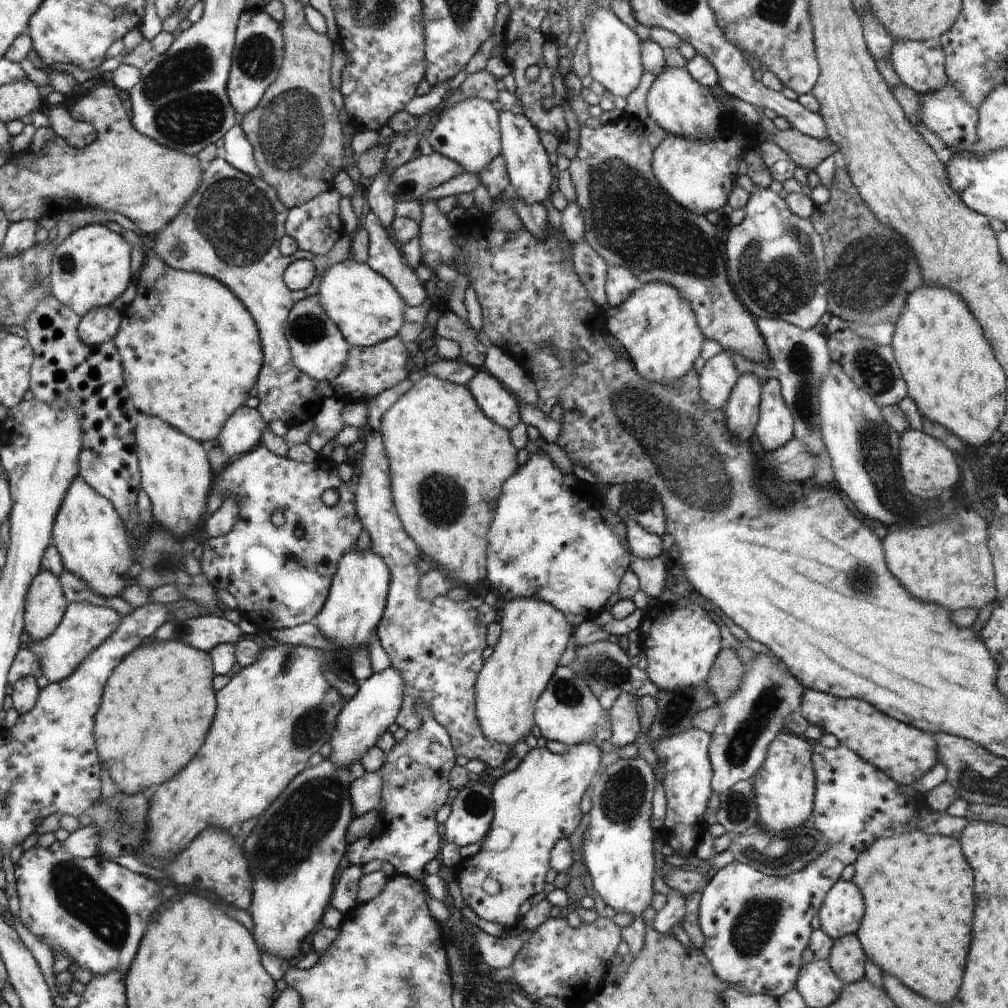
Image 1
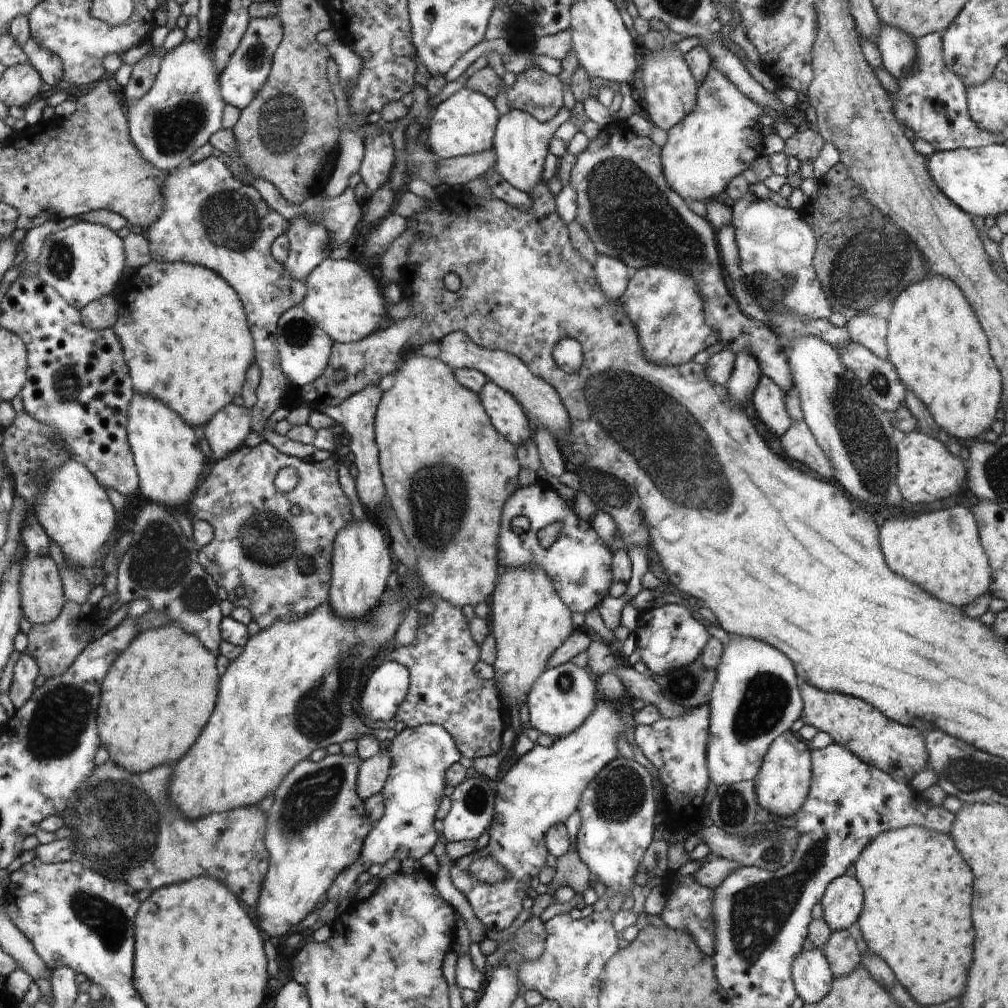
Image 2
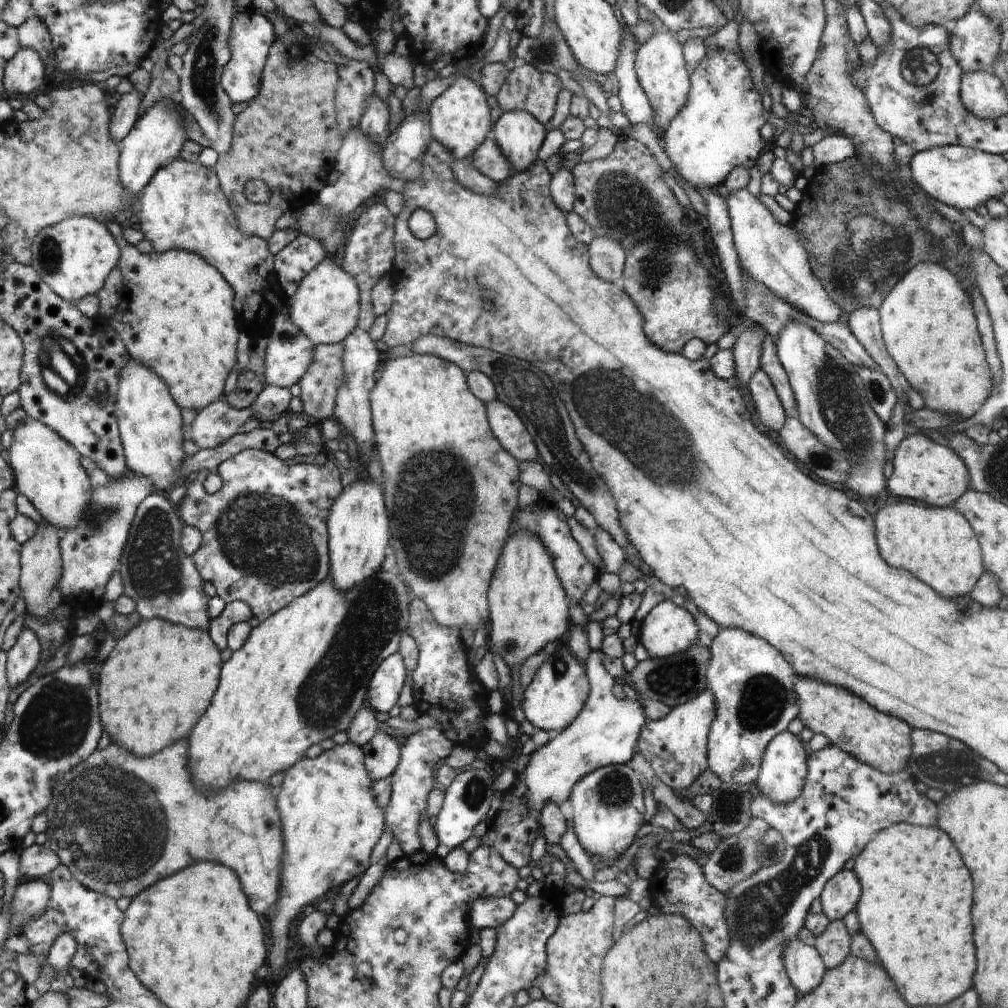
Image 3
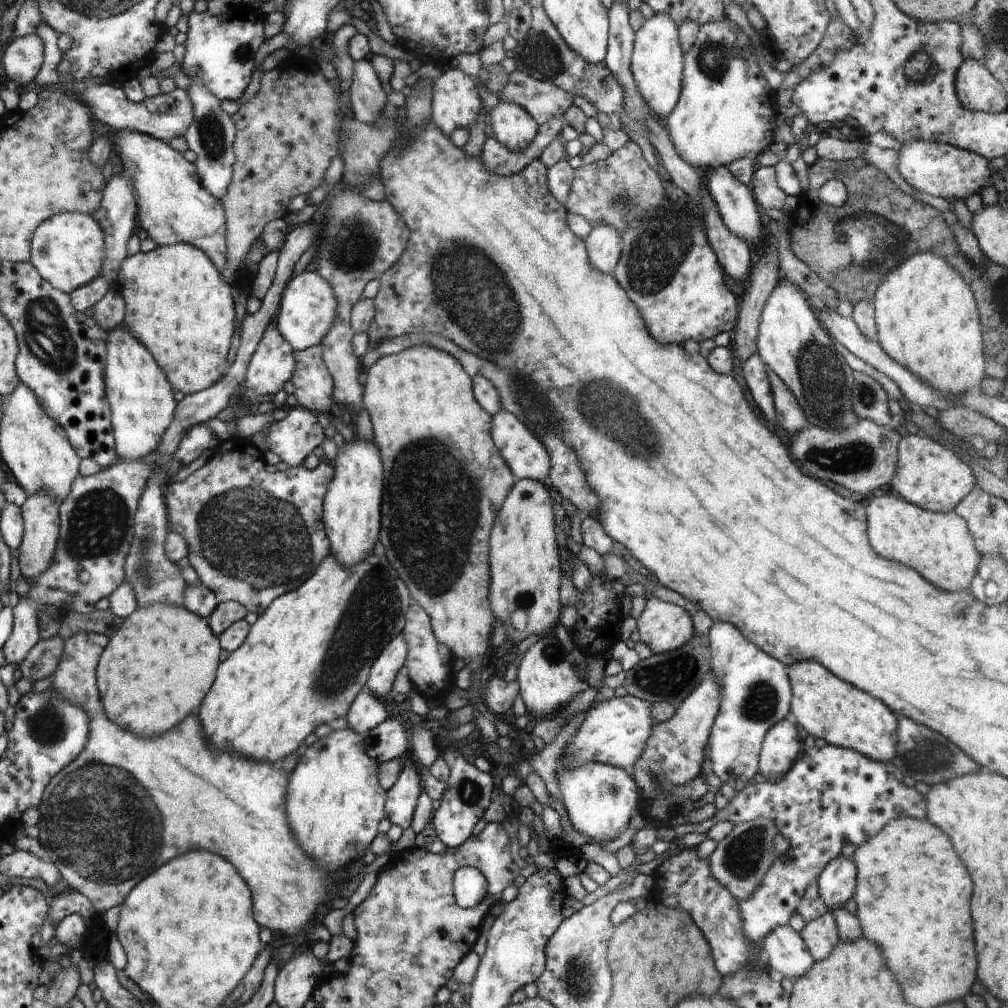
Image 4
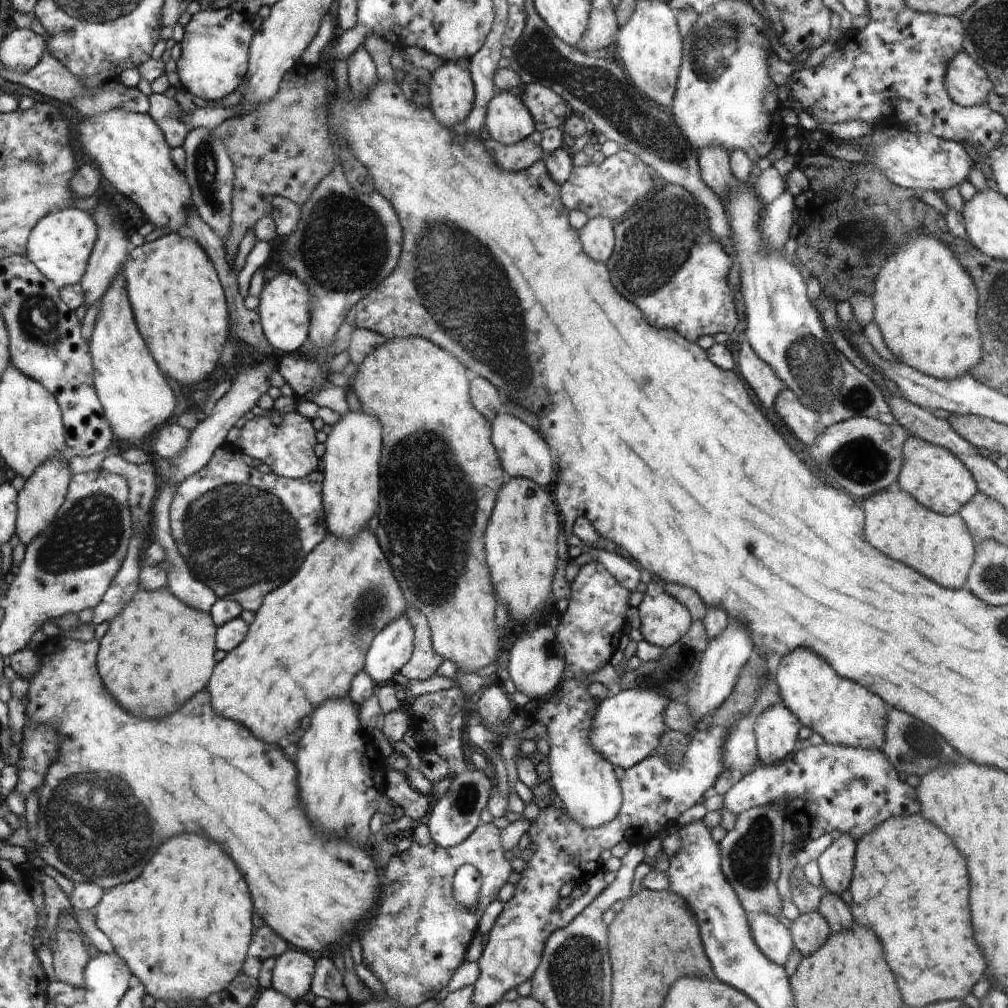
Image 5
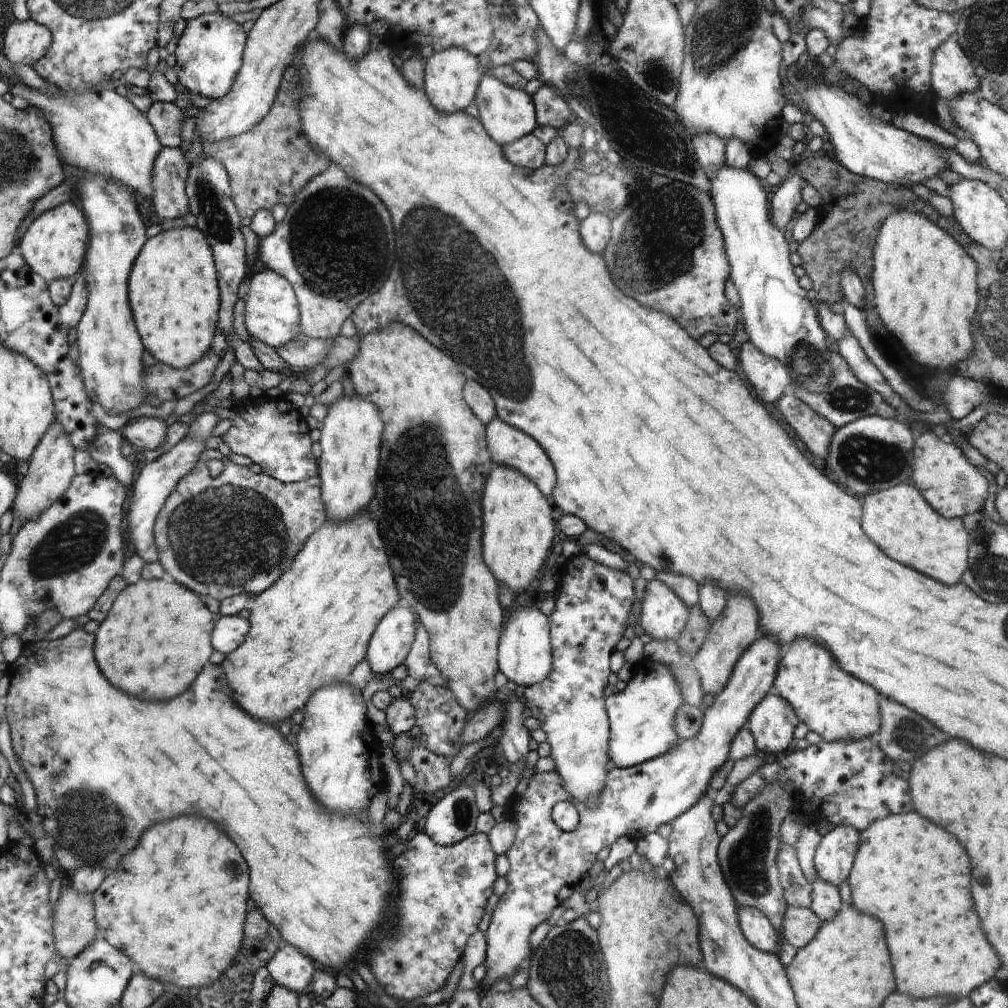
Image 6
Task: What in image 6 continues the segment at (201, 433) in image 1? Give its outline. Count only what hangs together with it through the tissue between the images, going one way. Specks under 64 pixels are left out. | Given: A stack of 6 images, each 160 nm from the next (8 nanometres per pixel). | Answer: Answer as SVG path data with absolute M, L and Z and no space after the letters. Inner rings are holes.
M196 227L162 230L150 238L142 248L129 277L129 304L132 306L137 332L141 334L149 358L164 362L173 368L189 368L211 350L212 338L218 322L218 304L221 304L220 282L212 246Z

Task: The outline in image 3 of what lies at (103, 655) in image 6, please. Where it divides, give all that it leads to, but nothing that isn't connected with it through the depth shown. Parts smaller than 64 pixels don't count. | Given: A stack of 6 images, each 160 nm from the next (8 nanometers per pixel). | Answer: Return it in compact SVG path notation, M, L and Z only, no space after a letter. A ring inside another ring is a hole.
M164 619L143 620L118 640L98 677L102 680L101 722L116 744L136 756L152 756L180 738L188 738L218 688L222 660L209 632L178 625L182 636L176 644L186 644L186 650L166 650L170 644L166 636L172 628L176 630Z

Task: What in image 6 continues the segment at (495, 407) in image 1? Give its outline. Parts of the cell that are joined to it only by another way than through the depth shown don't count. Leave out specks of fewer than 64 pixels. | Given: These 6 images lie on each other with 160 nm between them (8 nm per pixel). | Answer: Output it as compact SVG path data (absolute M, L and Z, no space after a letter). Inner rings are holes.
M500 418L493 419L488 427L488 452L492 454L494 464L504 464L511 468L517 469L525 474L530 481L533 481L537 488L545 496L552 496L554 488L557 485L557 474L553 462L549 460L548 454L542 449L541 444L538 444L534 437L528 436L524 432L502 422Z

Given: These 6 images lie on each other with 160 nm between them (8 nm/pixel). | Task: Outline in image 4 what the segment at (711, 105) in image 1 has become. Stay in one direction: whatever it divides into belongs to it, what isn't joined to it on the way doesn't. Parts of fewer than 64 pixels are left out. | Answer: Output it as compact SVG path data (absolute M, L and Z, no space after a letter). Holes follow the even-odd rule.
M654 15L635 32L631 71L636 86L651 109L663 122L675 110L682 92L682 52L677 24L669 16Z

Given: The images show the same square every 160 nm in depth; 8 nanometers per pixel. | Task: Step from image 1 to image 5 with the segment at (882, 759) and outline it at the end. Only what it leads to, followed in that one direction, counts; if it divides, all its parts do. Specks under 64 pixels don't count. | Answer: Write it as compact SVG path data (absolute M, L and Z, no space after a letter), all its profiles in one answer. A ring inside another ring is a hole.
M800 647L781 658L776 670L781 700L804 726L833 745L880 751L890 706L861 684L842 678L820 655Z

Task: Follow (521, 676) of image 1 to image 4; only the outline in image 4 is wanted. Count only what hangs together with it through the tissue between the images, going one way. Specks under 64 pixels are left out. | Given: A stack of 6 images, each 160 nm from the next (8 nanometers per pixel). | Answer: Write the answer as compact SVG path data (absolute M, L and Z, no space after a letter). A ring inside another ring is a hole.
M519 479L516 487L512 488L506 498L499 513L494 519L492 532L489 534L489 561L491 581L489 586L489 605L494 612L494 616L502 622L508 632L514 630L510 628L512 614L518 610L526 613L527 627L524 632L516 634L516 638L526 638L530 634L548 634L558 622L560 616L560 600L558 600L558 590L560 590L560 554L556 546L556 536L554 536L554 512L552 512L551 496L546 490L546 482L534 479Z

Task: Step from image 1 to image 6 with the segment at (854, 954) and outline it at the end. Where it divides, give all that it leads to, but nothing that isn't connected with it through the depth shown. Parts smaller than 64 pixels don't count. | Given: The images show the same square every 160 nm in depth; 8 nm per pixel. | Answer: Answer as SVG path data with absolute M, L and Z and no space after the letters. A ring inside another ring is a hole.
M788 906L782 922L782 939L796 949L806 947L816 936L821 922L810 908Z

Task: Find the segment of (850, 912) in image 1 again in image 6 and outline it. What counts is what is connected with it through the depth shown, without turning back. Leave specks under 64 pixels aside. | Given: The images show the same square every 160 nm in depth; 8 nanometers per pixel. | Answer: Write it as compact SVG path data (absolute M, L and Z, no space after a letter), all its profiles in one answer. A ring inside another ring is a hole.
M849 825L836 826L816 848L813 860L817 876L838 887L847 882L859 846L860 831Z

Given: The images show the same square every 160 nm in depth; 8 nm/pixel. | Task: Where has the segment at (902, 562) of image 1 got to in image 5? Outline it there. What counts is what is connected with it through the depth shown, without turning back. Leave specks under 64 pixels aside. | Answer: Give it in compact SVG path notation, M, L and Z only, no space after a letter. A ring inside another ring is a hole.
M897 487L878 491L859 503L865 514L866 540L877 551L904 562L940 586L963 588L975 559L976 544L958 513L944 516L928 510Z

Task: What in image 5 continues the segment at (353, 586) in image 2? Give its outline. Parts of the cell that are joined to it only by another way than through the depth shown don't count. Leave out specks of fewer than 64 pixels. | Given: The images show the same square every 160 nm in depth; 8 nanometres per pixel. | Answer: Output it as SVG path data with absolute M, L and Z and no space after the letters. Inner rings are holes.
M349 411L332 426L325 441L322 459L324 473L324 507L328 514L328 533L339 539L352 538L376 514L380 498L378 460L383 447L378 418Z

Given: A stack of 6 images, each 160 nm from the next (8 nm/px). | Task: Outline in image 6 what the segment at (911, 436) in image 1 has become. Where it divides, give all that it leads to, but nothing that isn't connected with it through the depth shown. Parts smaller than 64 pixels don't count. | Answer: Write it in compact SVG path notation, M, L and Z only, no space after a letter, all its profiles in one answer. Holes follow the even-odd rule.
M934 429L917 434L915 442L914 466L909 482L920 490L930 507L946 519L962 519L982 511L988 496L988 480L968 462L962 450Z

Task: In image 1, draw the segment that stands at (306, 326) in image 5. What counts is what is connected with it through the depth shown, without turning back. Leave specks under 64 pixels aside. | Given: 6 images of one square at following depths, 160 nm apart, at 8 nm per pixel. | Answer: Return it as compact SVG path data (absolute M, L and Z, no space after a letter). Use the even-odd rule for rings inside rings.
M345 260L330 267L319 285L319 301L350 346L368 348L396 337L405 319L406 304L394 285L366 263Z

